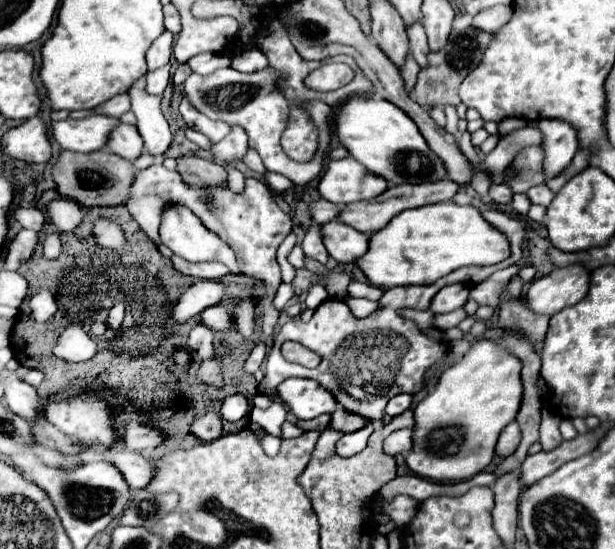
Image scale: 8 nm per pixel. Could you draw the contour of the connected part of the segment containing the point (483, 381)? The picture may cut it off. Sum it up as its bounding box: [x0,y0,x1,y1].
[405,339,521,483]

